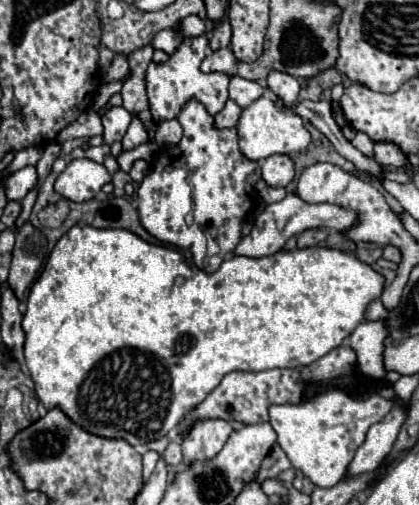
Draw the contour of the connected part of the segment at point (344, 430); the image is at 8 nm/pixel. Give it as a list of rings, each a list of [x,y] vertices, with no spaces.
[[[329,391],[297,405],[271,405],[269,423],[291,465],[303,471],[303,475],[317,487],[333,487],[345,477],[347,465],[351,463],[357,447],[365,441],[367,429],[401,403],[401,399],[385,399],[377,393],[369,395],[369,399],[353,399],[349,395],[341,395],[341,391]]]

